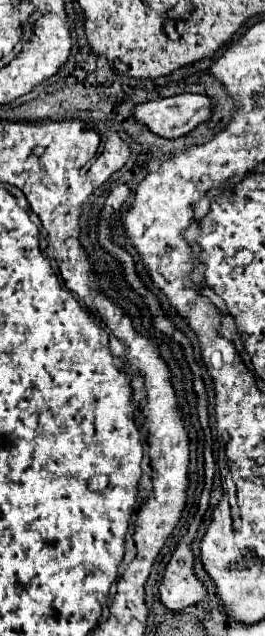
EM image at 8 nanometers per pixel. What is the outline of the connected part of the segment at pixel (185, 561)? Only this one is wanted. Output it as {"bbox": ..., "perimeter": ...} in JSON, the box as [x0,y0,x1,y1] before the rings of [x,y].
{"bbox":[159,522,207,612],"perimeter":[[[201,522],[190,524],[187,533],[173,552],[159,586],[161,604],[171,612],[181,612],[183,608],[193,606],[207,596],[205,586],[193,574],[193,554],[189,548],[200,524]]]}

